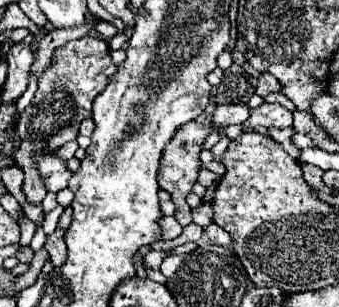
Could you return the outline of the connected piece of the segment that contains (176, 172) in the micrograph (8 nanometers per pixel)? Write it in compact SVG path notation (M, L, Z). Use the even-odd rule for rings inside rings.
M197 121L185 123L185 127L177 129L177 135L173 135L173 139L169 141L169 147L165 147L165 151L161 153L161 167L159 167L157 183L161 189L165 189L171 195L171 201L177 207L173 217L177 219L177 223L183 223L183 227L193 221L191 219L191 207L185 203L185 197L191 193L191 189L197 181L197 175L201 169L201 161L199 161L201 145L209 133L211 133L211 127L207 127L207 125L201 125Z

